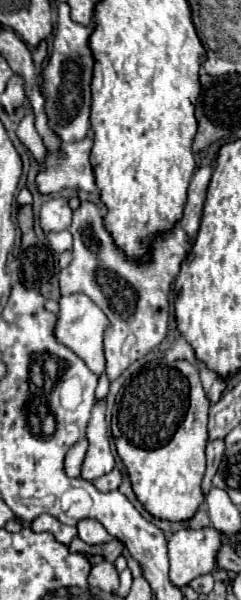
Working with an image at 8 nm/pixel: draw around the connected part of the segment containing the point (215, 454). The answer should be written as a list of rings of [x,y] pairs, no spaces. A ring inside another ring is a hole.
[[[210,441],[208,447],[206,447],[206,459],[208,459],[208,469],[204,473],[204,481],[202,481],[202,491],[204,495],[208,495],[210,487],[212,487],[212,477],[220,465],[220,459],[222,459],[222,453],[224,453],[224,441]]]

